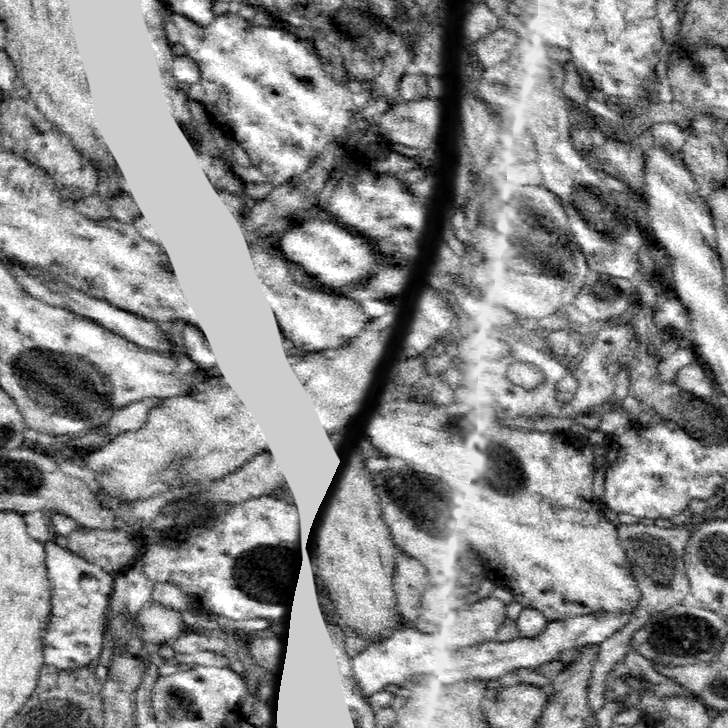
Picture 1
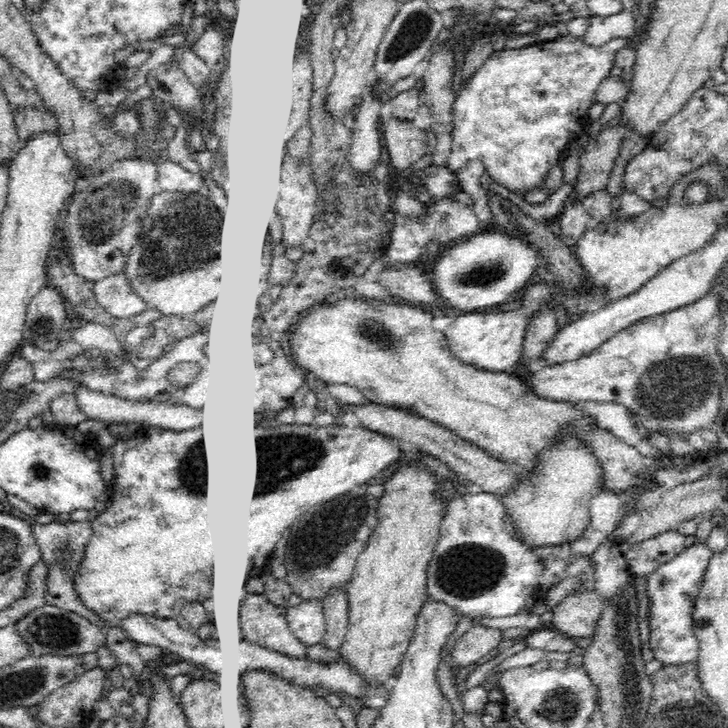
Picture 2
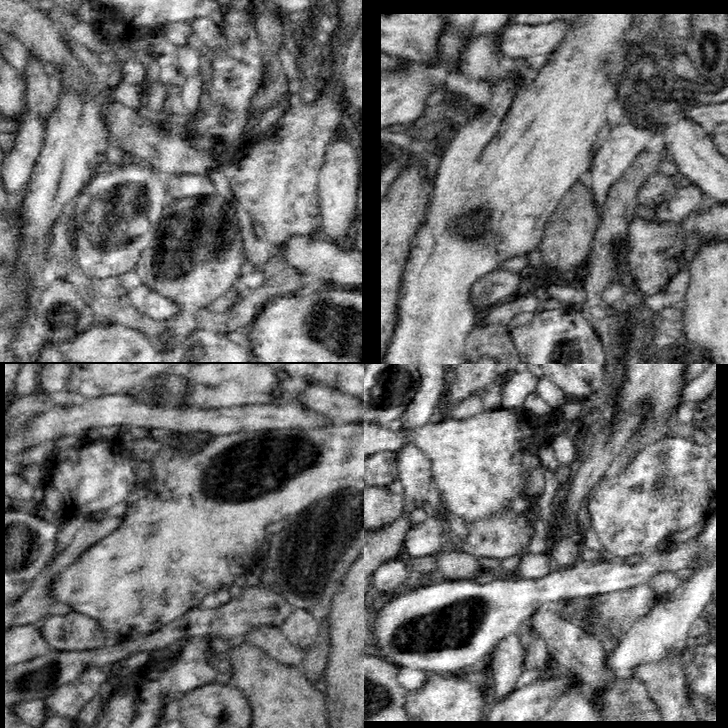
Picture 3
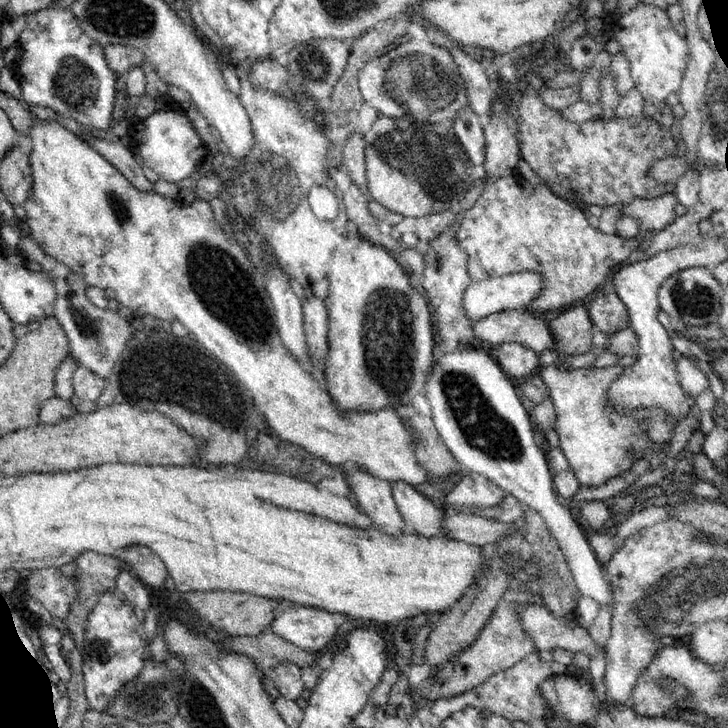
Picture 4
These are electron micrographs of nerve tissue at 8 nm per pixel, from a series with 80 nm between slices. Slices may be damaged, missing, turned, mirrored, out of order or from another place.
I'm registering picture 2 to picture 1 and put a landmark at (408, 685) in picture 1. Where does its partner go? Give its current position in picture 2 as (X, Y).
(337, 707)

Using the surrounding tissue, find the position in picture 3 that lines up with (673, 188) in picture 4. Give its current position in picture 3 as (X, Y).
(292, 13)

